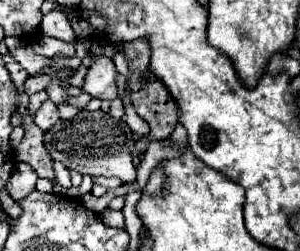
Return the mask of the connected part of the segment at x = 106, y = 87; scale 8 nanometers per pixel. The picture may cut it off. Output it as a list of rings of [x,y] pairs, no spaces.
[[[89,52],[91,56],[91,66],[85,74],[85,82],[83,82],[83,92],[87,92],[93,98],[101,98],[101,100],[115,100],[119,90],[115,86],[115,76],[117,70],[113,66],[113,60],[107,56],[97,56],[93,52]]]

